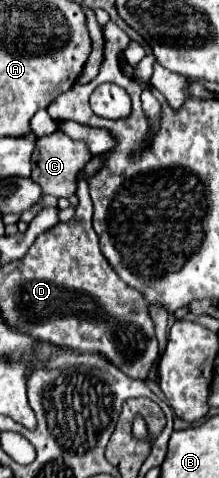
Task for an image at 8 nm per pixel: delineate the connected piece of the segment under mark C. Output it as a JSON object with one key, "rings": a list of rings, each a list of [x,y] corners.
{"rings":[[[56,131],[50,137],[42,137],[36,141],[36,149],[32,153],[32,179],[42,187],[44,195],[54,197],[72,197],[76,193],[76,173],[92,159],[86,151],[84,143],[72,141],[62,131]]]}

